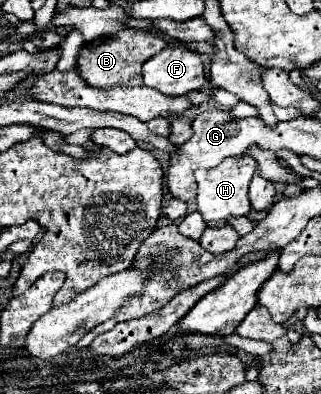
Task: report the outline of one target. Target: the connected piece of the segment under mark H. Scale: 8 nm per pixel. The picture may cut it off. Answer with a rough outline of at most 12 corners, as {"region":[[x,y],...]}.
{"region":[[227,157],[195,171],[205,221],[247,215],[251,157]]}

